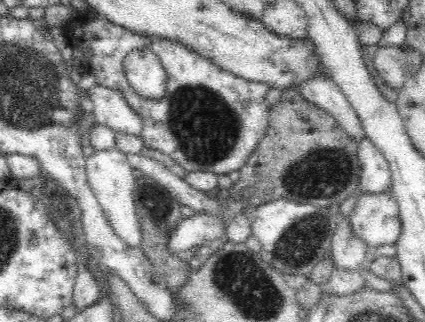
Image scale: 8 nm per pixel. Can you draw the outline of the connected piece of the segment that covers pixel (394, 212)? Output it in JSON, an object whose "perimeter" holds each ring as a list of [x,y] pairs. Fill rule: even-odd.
{"perimeter":[[[390,191],[360,195],[350,225],[351,232],[372,251],[381,245],[396,245],[402,224],[396,200]]]}

